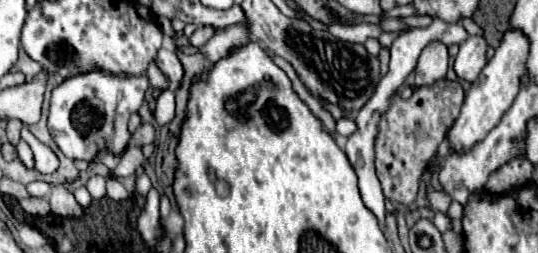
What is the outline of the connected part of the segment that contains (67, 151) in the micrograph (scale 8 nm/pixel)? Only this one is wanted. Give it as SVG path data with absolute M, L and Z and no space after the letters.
M91 70L63 80L51 96L49 110L49 132L63 154L71 160L91 160L101 146L121 154L129 140L129 132L115 130L115 120L125 118L125 110L137 110L135 100L145 100L145 90L149 88L147 76L127 76L127 74L107 74L103 70Z

